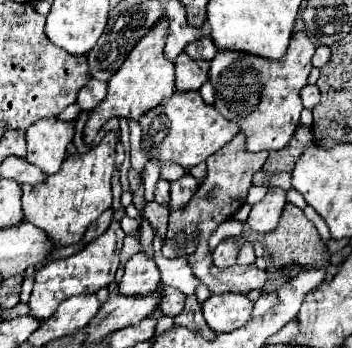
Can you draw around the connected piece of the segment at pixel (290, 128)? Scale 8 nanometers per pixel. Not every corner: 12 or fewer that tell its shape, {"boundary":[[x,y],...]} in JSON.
{"boundary":[[294,33],[278,61],[220,49],[216,109],[246,151],[276,151],[304,109],[316,47]]}

